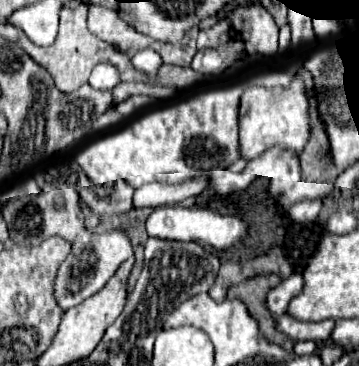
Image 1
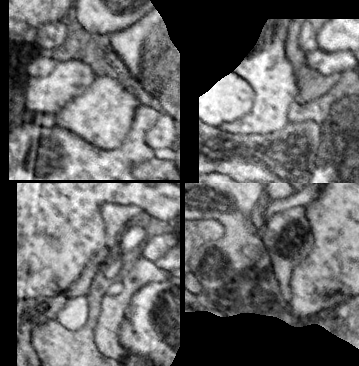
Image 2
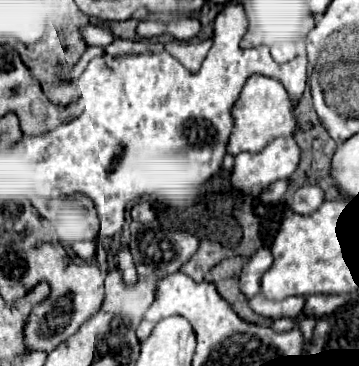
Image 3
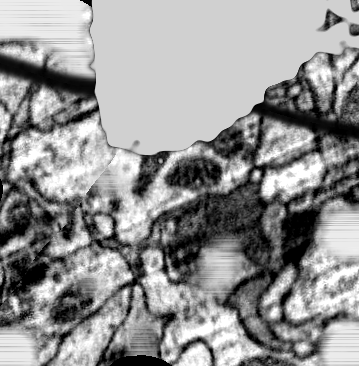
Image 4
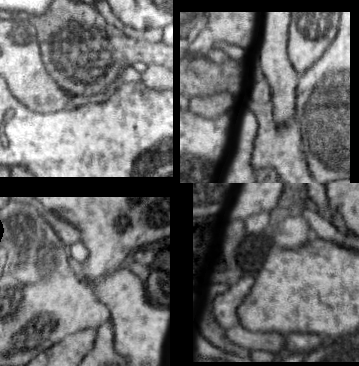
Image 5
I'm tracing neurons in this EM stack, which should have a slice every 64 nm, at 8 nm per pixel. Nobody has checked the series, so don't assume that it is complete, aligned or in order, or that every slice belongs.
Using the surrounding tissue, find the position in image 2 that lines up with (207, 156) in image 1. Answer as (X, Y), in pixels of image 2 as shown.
(48, 144)

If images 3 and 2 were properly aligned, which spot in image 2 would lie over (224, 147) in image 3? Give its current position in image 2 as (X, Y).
(44, 136)

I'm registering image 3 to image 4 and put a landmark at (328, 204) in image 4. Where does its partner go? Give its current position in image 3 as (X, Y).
(293, 196)

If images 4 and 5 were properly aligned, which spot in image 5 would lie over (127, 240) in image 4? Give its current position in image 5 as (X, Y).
(107, 269)

